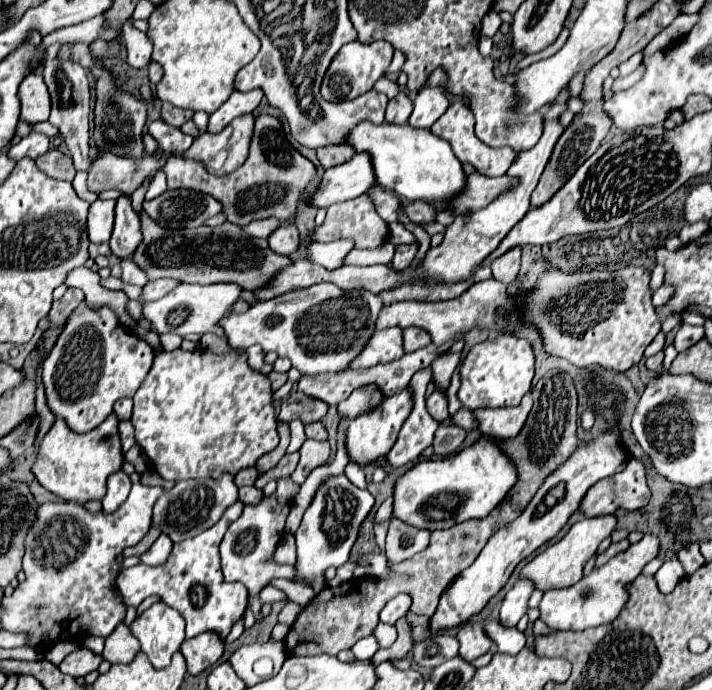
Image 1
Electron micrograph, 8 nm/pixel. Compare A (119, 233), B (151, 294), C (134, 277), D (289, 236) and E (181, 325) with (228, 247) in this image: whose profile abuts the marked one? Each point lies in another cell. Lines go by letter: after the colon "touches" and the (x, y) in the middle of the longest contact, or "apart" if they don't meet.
A: touches (140, 237)
B: touches (166, 277)
C: touches (140, 268)
D: touches (275, 251)
E: touches (213, 282)

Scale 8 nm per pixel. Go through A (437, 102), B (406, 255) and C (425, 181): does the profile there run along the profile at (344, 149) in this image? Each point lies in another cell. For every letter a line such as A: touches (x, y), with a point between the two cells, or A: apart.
A: apart
B: apart
C: touches (351, 145)

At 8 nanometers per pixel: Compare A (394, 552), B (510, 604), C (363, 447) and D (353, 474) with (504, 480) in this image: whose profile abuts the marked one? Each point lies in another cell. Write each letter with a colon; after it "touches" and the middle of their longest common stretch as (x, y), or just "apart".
A: touches (411, 525)
B: apart
C: apart
D: apart

